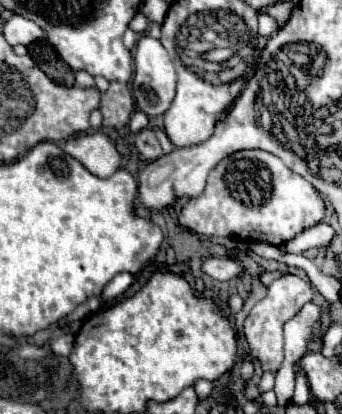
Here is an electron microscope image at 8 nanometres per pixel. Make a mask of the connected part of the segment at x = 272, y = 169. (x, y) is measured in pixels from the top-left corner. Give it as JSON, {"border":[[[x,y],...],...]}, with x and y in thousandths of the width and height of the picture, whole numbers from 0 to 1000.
{"border":[[[737,360],[690,365],[649,384],[614,413],[596,466],[538,495],[520,539],[602,572],[830,592],[877,558],[936,539],[942,524],[947,486],[889,428],[854,418],[807,374]]]}

